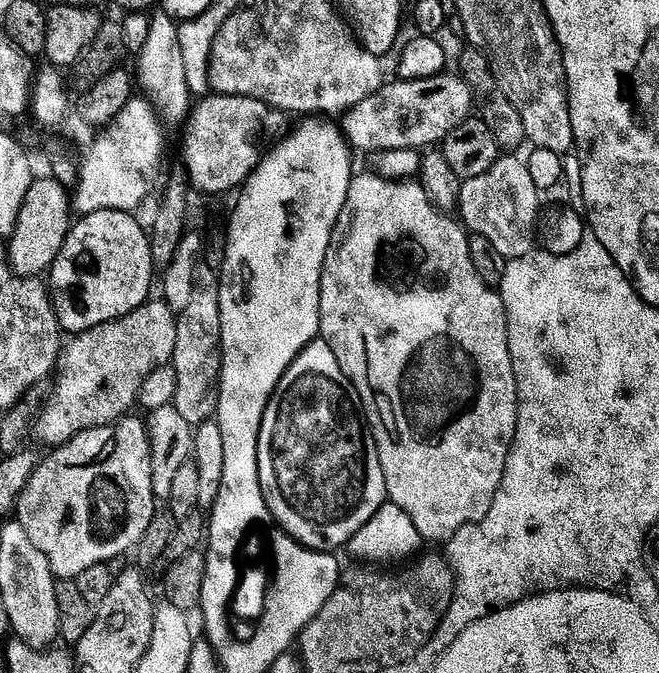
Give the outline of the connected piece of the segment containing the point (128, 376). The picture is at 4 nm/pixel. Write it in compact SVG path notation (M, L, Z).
M152 298L122 318L73 335L60 353L55 388L137 388L143 393L147 376L172 359L177 319L163 299Z

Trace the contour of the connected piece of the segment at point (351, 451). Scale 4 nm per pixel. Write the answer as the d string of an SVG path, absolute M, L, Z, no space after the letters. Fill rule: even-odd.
M313 342L308 347L301 350L295 362L286 370L286 374L278 382L270 402L266 406L266 414L262 418L260 427L260 437L258 438L258 474L261 478L262 494L265 502L268 503L268 510L271 519L276 519L281 524L283 531L293 540L304 546L316 546L320 540L320 531L323 528L332 528L339 520L344 520L348 516L348 511L359 502L364 496L364 432L366 436L366 424L362 419L362 404L354 391L352 381L349 380L338 364L338 358L334 350L323 342Z

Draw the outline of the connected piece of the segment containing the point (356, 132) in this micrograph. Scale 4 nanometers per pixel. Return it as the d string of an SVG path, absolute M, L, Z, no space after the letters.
M435 76L429 80L399 80L397 84L386 83L384 88L348 110L343 117L346 139L357 153L423 150L427 145L440 144L436 139L440 136L440 80Z

